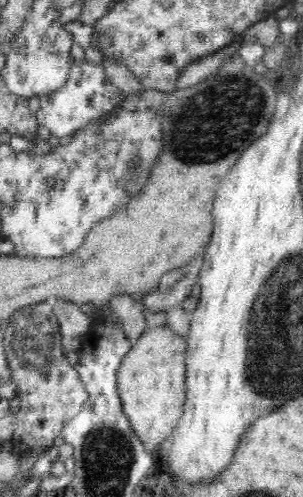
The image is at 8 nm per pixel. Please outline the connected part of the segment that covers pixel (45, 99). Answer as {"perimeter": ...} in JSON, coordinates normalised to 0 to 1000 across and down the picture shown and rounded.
{"perimeter":[[[277,117],[271,125],[238,119],[218,165],[191,181],[96,197],[92,209],[129,249],[162,258],[172,274],[211,284],[314,239],[327,239],[337,229],[383,223],[416,195],[403,179],[353,161],[333,127],[317,129]]]}

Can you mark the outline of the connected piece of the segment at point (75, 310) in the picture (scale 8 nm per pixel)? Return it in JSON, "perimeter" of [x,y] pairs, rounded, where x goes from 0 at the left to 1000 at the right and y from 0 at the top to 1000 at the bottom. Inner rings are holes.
{"perimeter":[[[185,604],[182,634],[201,676],[211,680],[251,680],[294,668],[300,638],[264,626],[264,612],[224,604]]]}

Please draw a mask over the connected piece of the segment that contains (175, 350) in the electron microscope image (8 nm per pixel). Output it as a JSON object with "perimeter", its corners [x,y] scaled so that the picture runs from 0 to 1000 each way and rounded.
{"perimeter":[[[528,646],[502,648],[406,722],[386,755],[403,827],[455,883],[488,903],[541,889],[581,863],[611,813],[614,704],[604,676]]]}

